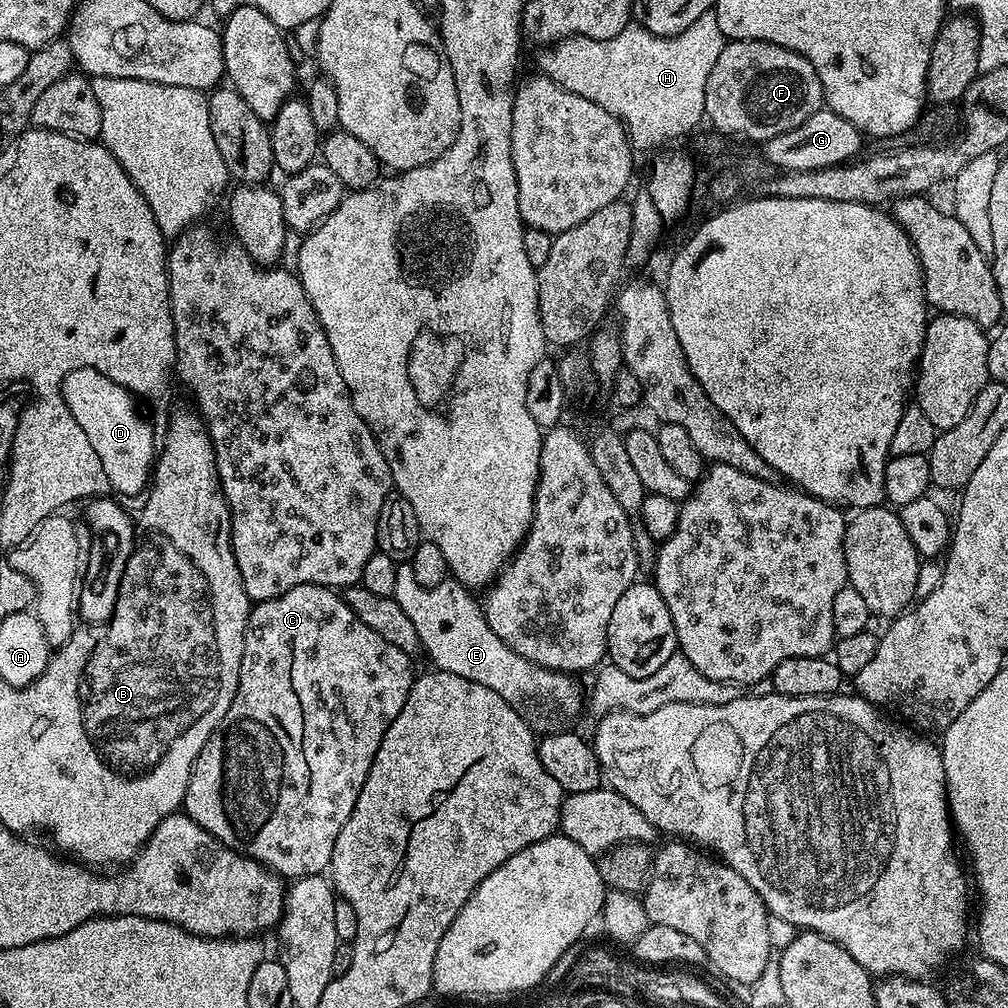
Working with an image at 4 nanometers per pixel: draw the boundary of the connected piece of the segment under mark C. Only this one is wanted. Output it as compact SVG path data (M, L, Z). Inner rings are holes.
M303 584L294 586L294 590L286 590L286 594L278 598L259 601L248 613L238 690L230 702L230 710L226 710L222 722L218 722L214 734L210 734L206 746L202 746L202 754L198 754L194 762L190 782L186 786L183 811L194 822L198 822L202 830L210 833L217 845L257 860L281 878L321 875L332 863L334 842L342 826L346 826L346 818L350 818L354 802L358 802L358 794L362 794L374 754L378 754L378 746L382 746L382 738L390 722L398 718L398 710L402 710L406 702L406 694L414 679L412 663L406 653L398 650L398 646L390 646L382 634L374 634L374 630L370 630L370 626L366 626L366 622L362 622L362 618L358 618L350 606L346 606L339 591L324 588L320 584Z

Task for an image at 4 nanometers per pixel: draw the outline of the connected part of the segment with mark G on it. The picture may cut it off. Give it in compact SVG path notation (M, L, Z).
M827 110L810 114L802 126L789 132L778 134L774 138L763 141L762 155L769 165L784 172L801 172L802 170L818 170L826 166L849 163L857 155L862 134L846 118Z

